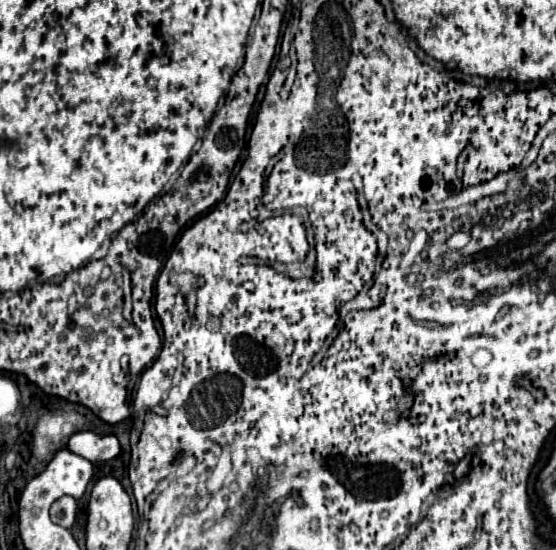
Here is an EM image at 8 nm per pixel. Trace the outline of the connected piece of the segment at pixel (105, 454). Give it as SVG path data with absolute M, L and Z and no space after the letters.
M85 430L85 432L77 432L69 440L69 450L91 462L99 462L99 460L115 458L120 453L120 444L113 434L101 436L97 432Z

